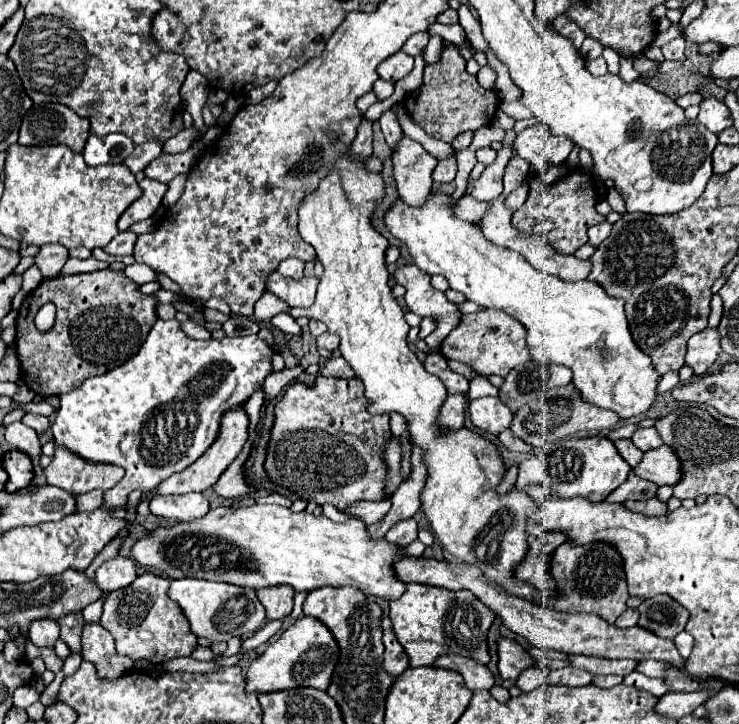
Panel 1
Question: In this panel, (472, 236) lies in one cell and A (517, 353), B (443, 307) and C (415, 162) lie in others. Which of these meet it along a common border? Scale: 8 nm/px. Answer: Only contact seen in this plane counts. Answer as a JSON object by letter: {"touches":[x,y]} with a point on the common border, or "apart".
{"A":{"touches":[516,320]},"B":{"touches":[419,268]},"C":{"touches":[411,204]}}

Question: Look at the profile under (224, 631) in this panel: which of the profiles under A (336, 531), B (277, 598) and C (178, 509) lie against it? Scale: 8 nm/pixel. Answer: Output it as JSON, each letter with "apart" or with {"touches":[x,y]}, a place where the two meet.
{"A":{"touches":[215,580]},"B":{"touches":[261,603]},"C":"apart"}

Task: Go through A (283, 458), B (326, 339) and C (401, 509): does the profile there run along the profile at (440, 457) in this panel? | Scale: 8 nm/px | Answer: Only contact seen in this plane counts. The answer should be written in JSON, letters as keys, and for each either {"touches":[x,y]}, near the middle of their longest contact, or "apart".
{"A":{"touches":[365,400]},"B":{"touches":[337,337]},"C":{"touches":[425,472]}}

